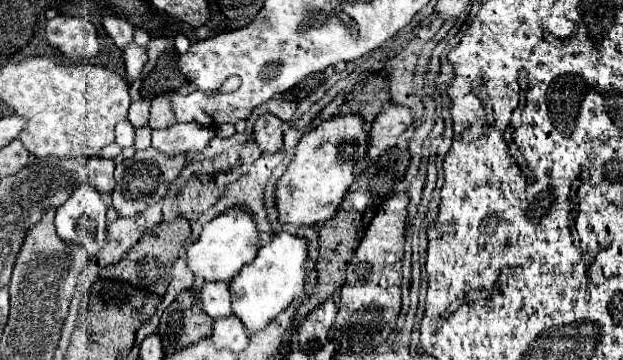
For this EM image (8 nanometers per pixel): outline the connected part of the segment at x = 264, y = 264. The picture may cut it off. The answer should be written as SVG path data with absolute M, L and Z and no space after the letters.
M284 231L276 233L270 243L258 249L256 259L244 265L244 269L240 269L240 273L232 279L232 311L240 317L248 333L266 329L276 315L286 311L294 301L306 297L304 285L308 281L308 247L308 239L300 235L290 235Z

